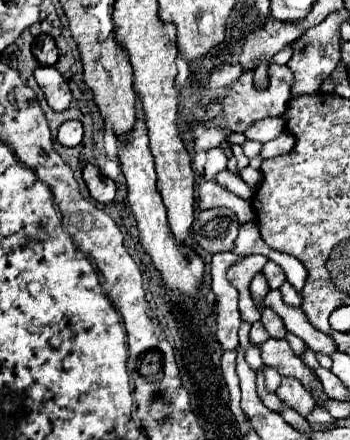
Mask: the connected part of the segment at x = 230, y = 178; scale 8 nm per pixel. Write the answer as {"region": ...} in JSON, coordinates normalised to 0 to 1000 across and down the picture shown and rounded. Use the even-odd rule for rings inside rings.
{"region":[[[640,384],[640,389],[629,389],[629,398],[617,398],[617,411],[634,425],[646,425],[651,434],[663,434],[669,443],[680,443],[691,452],[720,452],[720,430],[686,407],[680,393],[663,393],[663,389]]]}

